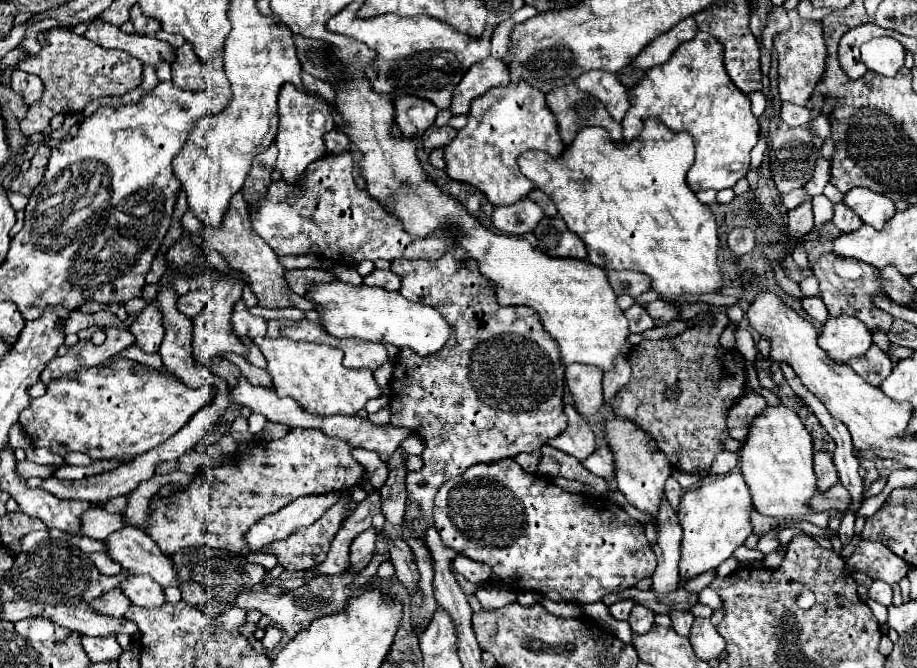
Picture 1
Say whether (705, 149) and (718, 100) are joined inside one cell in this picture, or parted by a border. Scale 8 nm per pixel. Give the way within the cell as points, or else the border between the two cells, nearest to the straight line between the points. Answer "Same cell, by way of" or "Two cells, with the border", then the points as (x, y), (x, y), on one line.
Same cell, by way of (707, 139)

